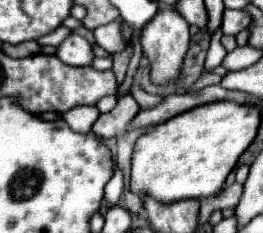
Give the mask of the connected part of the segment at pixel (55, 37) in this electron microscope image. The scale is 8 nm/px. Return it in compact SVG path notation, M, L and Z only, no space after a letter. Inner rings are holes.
M60 25L56 31L52 31L50 35L44 35L44 37L40 37L38 39L38 43L40 45L52 45L52 47L56 47L56 45L60 45L68 35L70 35L72 31L70 29L66 29L64 25Z

